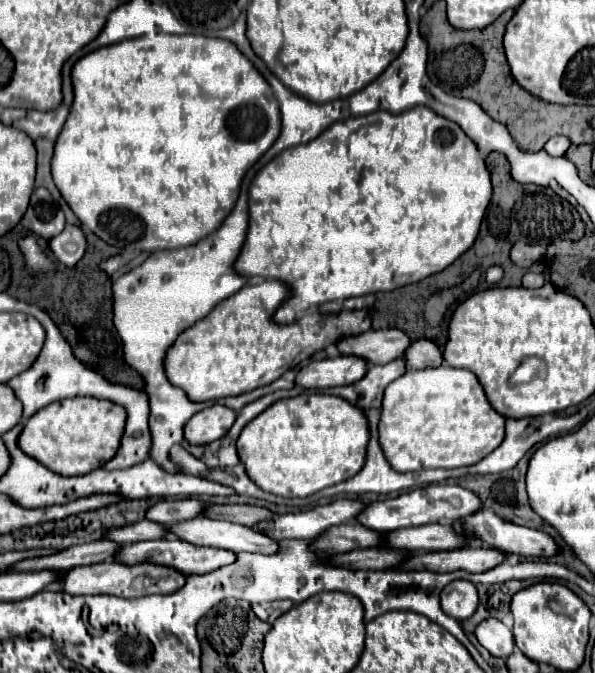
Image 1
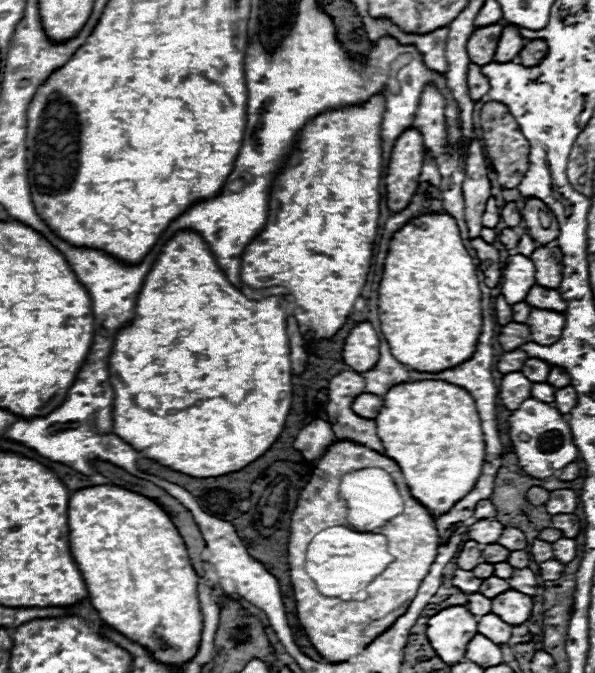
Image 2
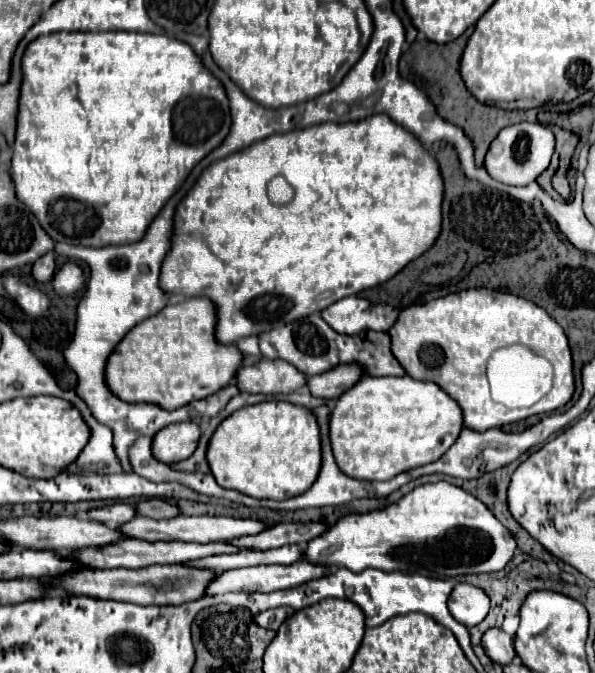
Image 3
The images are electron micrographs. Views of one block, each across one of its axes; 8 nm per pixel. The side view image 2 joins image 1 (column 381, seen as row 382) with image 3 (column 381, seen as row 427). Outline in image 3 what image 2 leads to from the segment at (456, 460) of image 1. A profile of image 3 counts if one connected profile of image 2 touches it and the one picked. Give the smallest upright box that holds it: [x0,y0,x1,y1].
[330,378,464,480]

